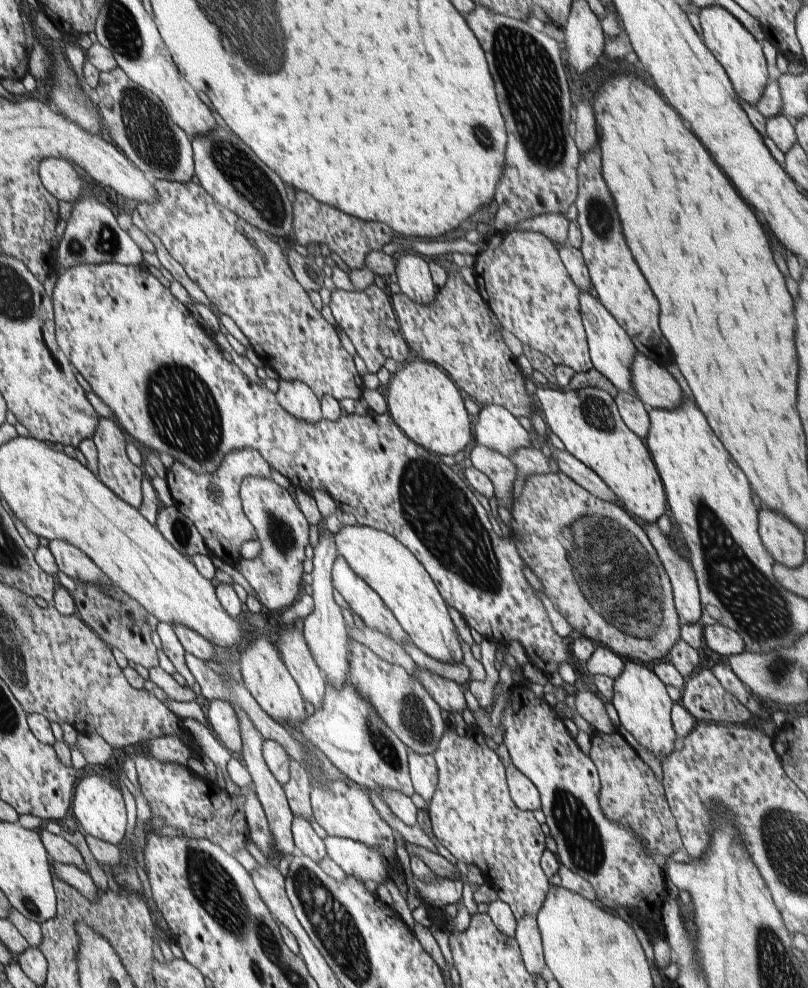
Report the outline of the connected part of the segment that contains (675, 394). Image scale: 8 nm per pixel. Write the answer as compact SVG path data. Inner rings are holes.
M638 353L633 360L633 389L652 409L677 409L686 396L665 365Z

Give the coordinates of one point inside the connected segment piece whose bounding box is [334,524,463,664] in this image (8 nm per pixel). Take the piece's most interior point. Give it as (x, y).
(387, 565)

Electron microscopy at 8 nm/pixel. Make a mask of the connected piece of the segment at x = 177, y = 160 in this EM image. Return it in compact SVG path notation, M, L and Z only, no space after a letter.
M120 67L99 74L93 95L102 116L105 135L147 178L181 183L189 183L194 178L195 162L192 162L188 134L174 124L161 97L136 84Z

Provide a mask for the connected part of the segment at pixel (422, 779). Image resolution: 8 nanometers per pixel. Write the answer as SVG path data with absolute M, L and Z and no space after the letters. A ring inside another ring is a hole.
M408 752L409 773L416 787L416 792L428 803L436 792L438 784L438 767L432 755L419 755Z

